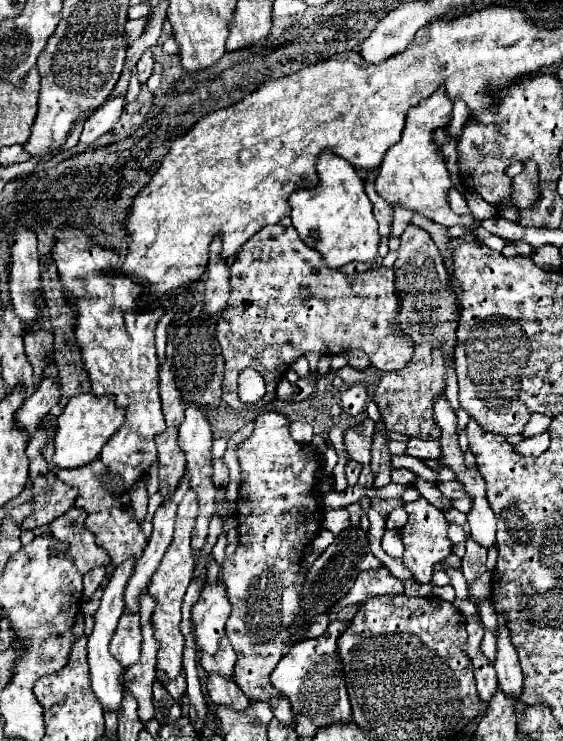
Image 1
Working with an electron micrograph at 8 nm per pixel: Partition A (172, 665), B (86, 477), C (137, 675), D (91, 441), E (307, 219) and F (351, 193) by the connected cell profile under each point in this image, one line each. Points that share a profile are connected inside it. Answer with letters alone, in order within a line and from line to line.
A
B
C
D
E F

